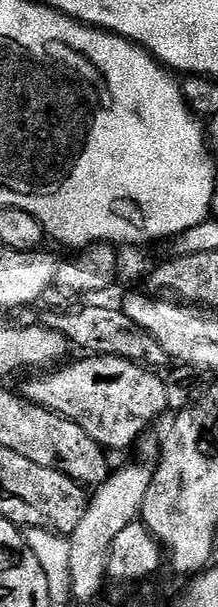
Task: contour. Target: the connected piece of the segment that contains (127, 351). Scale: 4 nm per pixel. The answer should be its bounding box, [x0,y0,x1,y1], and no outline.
[41,307,169,369]

